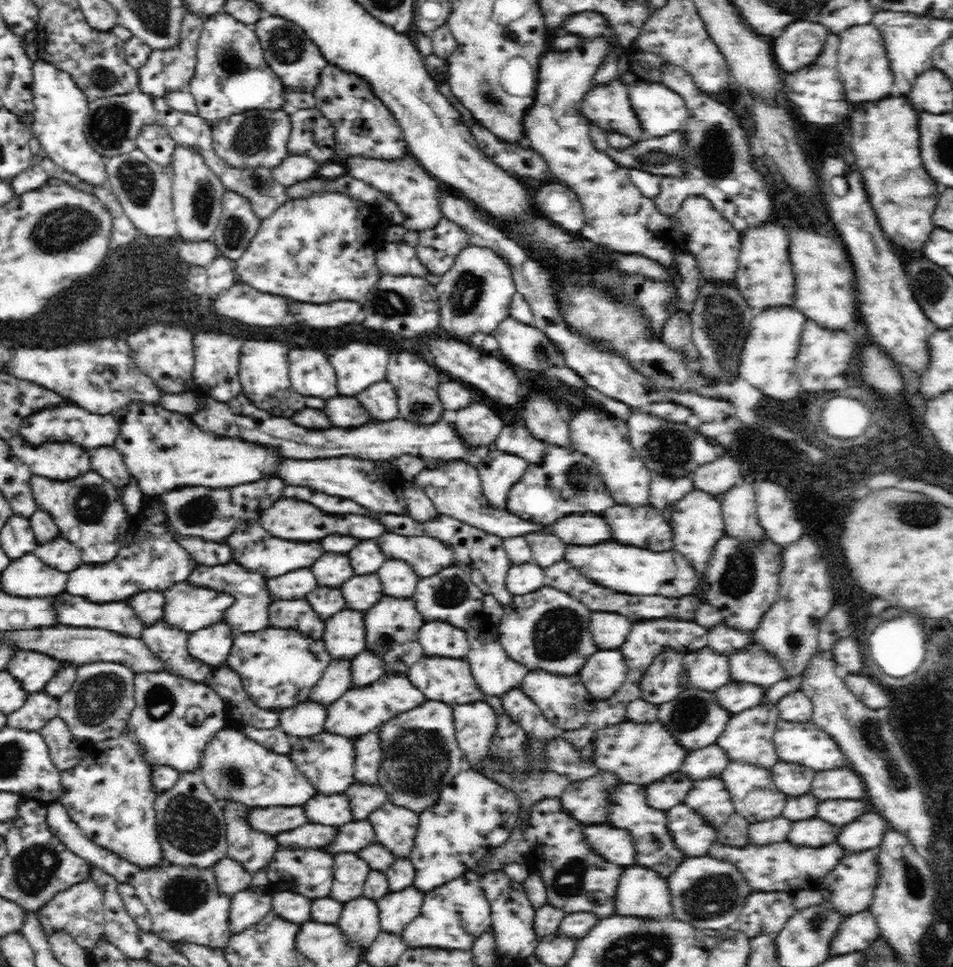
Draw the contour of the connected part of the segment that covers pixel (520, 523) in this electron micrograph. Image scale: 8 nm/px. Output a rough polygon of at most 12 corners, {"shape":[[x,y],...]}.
{"shape":[[477,468],[422,470],[439,514],[502,539],[546,528],[485,497]]}

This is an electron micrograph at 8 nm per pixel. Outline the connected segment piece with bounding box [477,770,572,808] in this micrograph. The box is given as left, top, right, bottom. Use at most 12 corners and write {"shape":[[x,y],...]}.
{"shape":[[554,771],[530,778],[477,772],[512,789],[527,808],[559,798],[572,784]]}

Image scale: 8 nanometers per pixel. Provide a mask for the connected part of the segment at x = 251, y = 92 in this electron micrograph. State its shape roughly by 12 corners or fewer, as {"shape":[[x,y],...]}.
{"shape":[[212,14],[187,89],[211,127],[286,103],[255,26]]}

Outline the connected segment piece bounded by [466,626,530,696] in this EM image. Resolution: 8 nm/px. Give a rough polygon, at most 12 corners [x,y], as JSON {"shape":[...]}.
{"shape":[[498,627],[472,633],[466,660],[482,692],[506,694],[530,670],[508,658]]}

